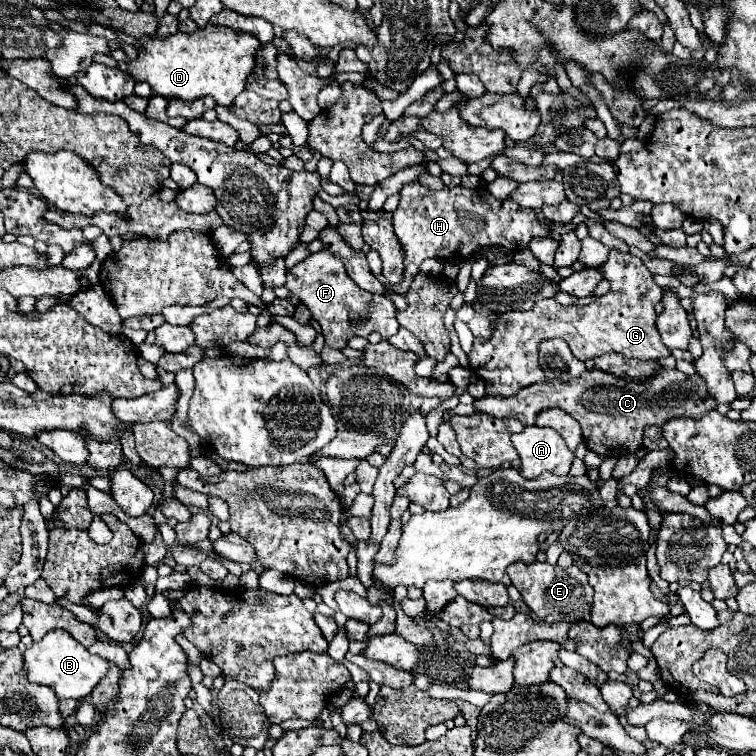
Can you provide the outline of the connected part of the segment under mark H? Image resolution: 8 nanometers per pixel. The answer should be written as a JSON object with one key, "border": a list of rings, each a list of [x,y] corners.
{"border":[[[420,183],[404,185],[400,191],[402,199],[394,211],[392,225],[396,237],[402,243],[404,255],[408,257],[406,273],[418,273],[424,259],[448,259],[458,261],[472,257],[474,251],[486,245],[498,245],[508,251],[520,251],[528,247],[530,239],[546,237],[548,233],[540,227],[532,209],[524,209],[512,199],[496,199],[486,189],[464,189],[444,187],[442,191],[430,191]]]}

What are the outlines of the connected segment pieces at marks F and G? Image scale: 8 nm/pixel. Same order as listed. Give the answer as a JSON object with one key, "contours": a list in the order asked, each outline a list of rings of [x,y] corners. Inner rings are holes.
{"contours":[[[[318,251],[308,255],[302,263],[288,269],[286,289],[300,297],[300,301],[310,309],[312,317],[322,325],[322,333],[326,339],[326,347],[338,351],[346,347],[348,339],[354,335],[368,337],[372,331],[378,331],[382,337],[390,337],[398,333],[396,307],[386,295],[374,295],[370,291],[360,289],[346,273],[342,261],[328,251]]],[[[612,249],[600,271],[610,284],[610,293],[584,307],[564,307],[554,298],[541,299],[530,311],[502,313],[500,321],[500,313],[486,309],[478,301],[474,303],[474,311],[492,321],[492,337],[474,339],[472,351],[468,353],[472,373],[482,377],[486,383],[486,397],[510,397],[526,385],[544,381],[545,374],[539,366],[538,346],[544,339],[552,337],[564,337],[580,361],[594,359],[604,353],[622,353],[624,357],[634,359],[660,359],[670,355],[656,329],[654,307],[662,299],[662,289],[656,285],[642,259]]]]}

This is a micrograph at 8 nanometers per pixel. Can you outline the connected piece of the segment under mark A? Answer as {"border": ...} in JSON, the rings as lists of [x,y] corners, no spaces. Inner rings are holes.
{"border":[[[526,427],[512,437],[512,445],[520,455],[526,479],[540,477],[544,471],[568,475],[574,461],[574,453],[566,449],[562,435],[548,427]]]}

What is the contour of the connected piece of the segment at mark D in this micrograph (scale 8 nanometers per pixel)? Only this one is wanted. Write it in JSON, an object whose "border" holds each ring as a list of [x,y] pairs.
{"border":[[[210,25],[210,33],[204,33],[202,29],[198,29],[194,33],[178,31],[172,37],[158,37],[158,35],[138,37],[138,45],[136,45],[138,57],[132,65],[128,65],[126,73],[130,73],[134,83],[148,83],[156,95],[166,97],[166,99],[194,101],[198,97],[210,95],[210,97],[214,97],[214,101],[218,105],[230,105],[236,99],[236,95],[240,95],[244,91],[246,77],[256,67],[254,51],[258,47],[260,47],[260,41],[256,37],[252,37],[250,33],[238,33],[234,29],[226,29],[226,27],[218,27],[218,25]]]}

